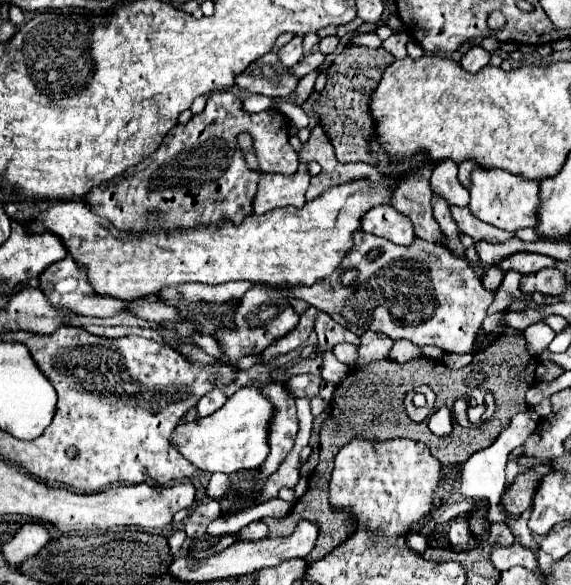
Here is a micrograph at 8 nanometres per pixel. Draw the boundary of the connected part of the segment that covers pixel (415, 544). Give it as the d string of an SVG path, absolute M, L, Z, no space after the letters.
M410 533L408 535L408 547L416 553L422 553L426 547L428 547L428 539L424 535L418 535L418 533Z

